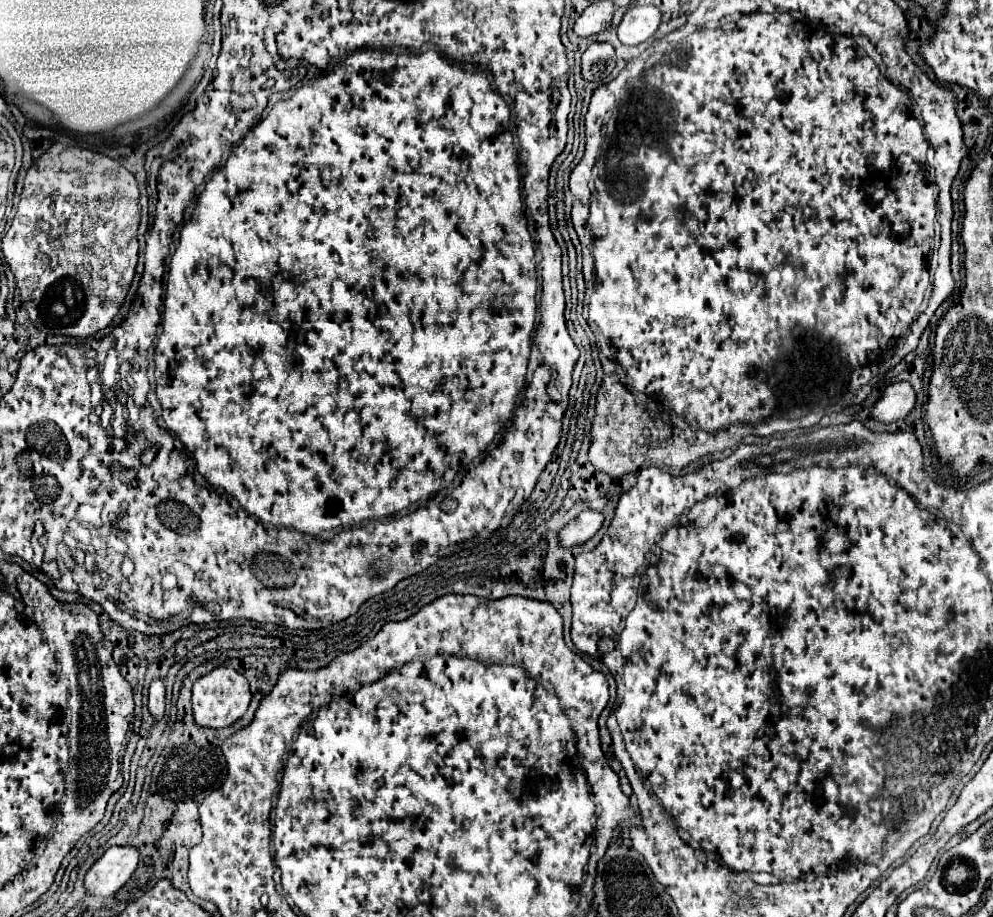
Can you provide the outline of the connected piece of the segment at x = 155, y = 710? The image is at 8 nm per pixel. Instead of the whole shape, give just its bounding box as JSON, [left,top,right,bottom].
[149,679,165,721]

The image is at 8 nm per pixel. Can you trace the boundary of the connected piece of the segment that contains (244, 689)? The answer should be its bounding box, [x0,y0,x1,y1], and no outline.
[193,667,251,729]

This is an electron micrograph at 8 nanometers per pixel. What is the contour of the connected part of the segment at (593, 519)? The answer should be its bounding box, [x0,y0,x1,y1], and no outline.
[559,511,603,549]

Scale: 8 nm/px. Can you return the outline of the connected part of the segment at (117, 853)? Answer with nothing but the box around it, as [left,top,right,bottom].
[85,845,139,897]

